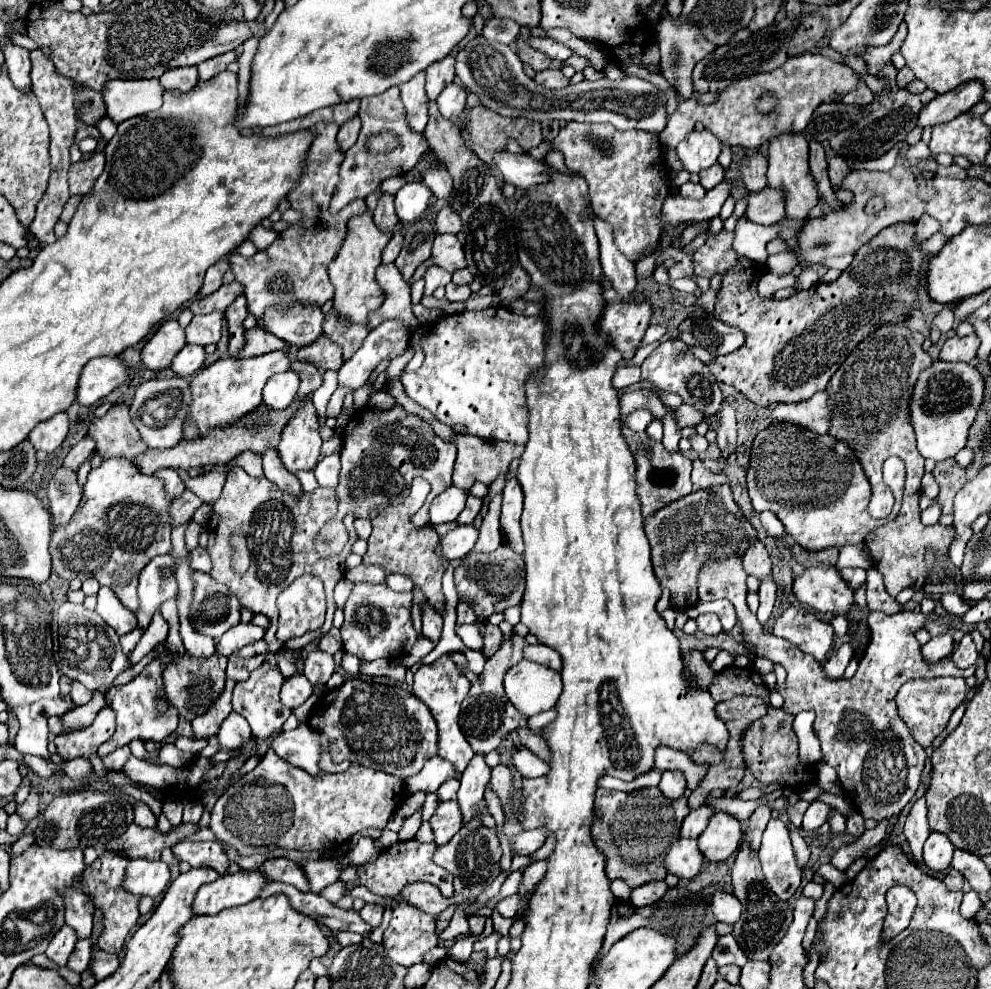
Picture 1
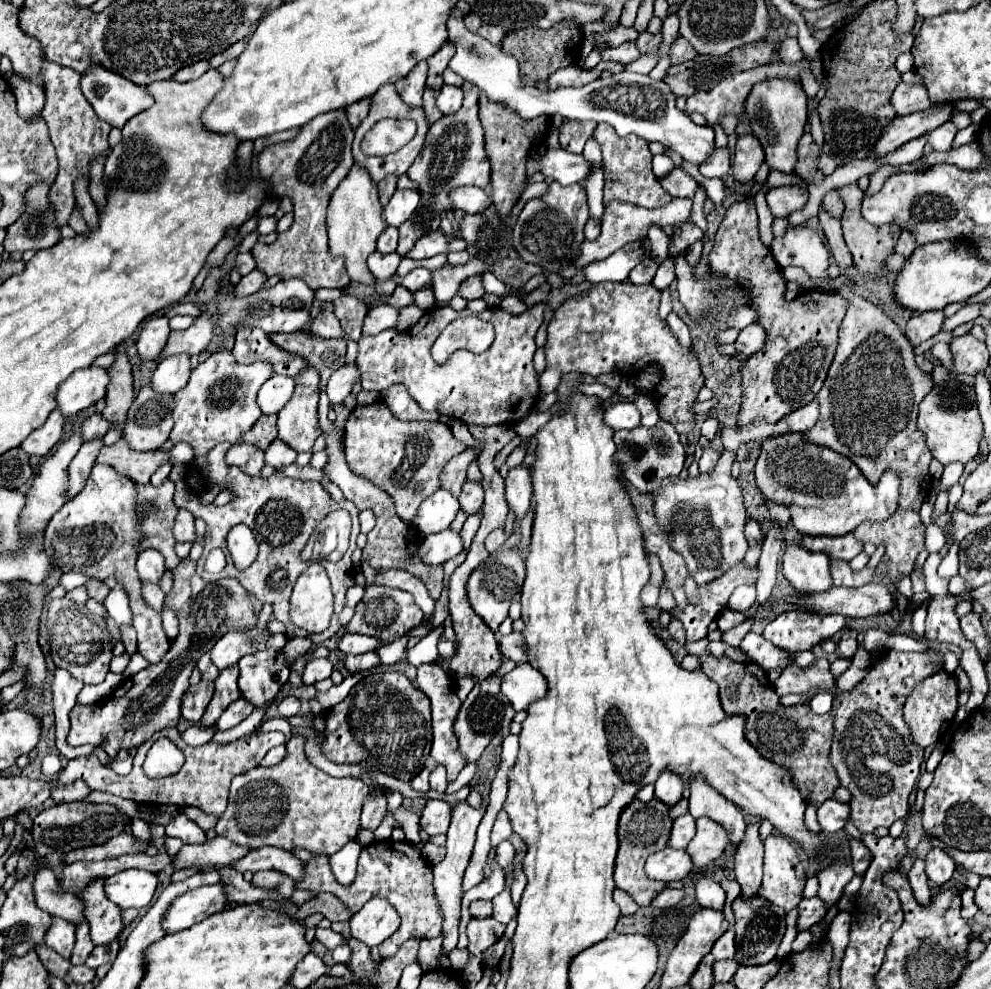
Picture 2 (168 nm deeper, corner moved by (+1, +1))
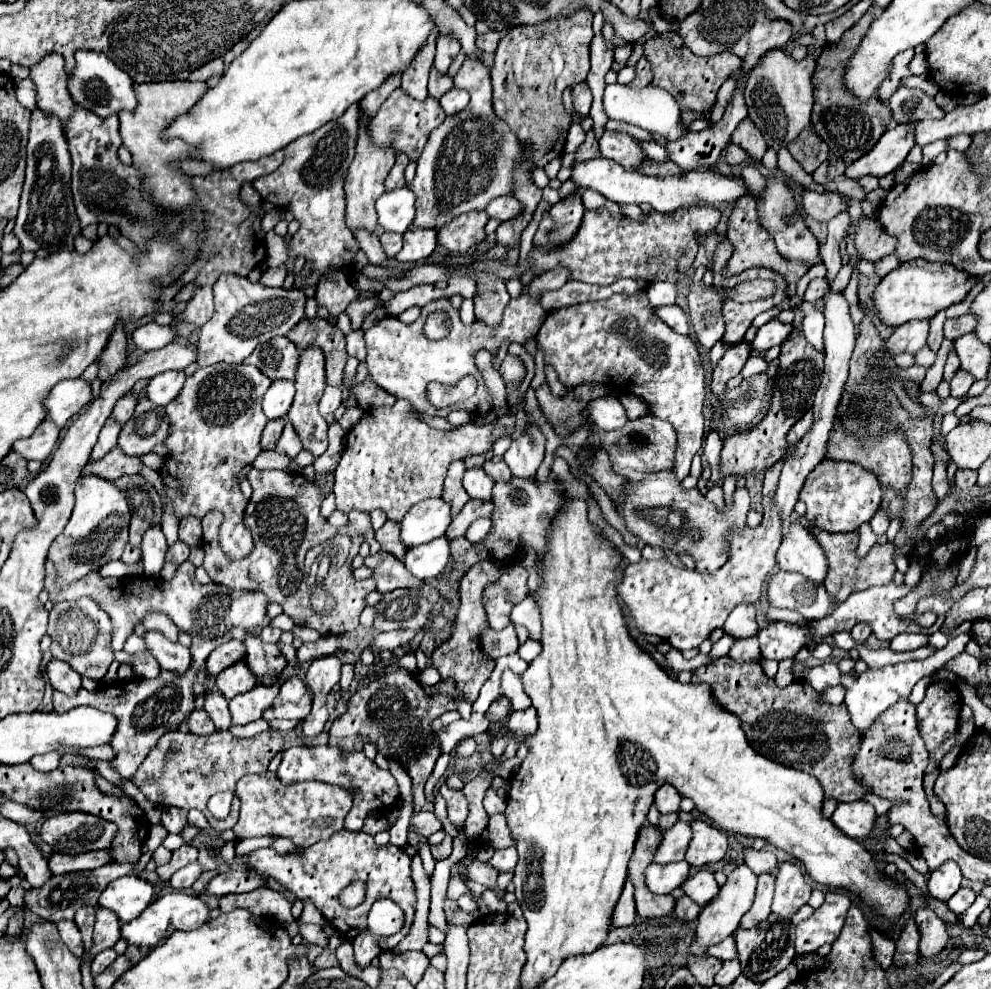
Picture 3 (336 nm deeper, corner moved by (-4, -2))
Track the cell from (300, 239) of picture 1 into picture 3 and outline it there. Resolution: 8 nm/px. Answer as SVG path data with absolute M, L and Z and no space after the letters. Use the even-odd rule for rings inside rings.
M358 104L350 106L346 114L342 114L342 118L336 118L334 122L322 126L322 130L316 130L314 134L306 134L294 140L290 146L284 148L284 162L278 170L252 182L254 190L262 196L263 201L269 201L279 208L286 209L288 206L288 210L300 222L300 230L292 236L290 258L286 266L302 288L316 286L322 276L330 274L330 268L342 268L354 262L358 244L344 222L346 198L342 186L348 166L354 158L356 136L358 136ZM298 256L304 256L306 260L314 262L312 274L302 276L294 272L294 260Z

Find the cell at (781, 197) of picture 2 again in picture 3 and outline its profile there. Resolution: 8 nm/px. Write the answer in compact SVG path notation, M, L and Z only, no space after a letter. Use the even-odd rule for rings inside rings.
M806 190L802 196L802 206L810 218L818 222L828 222L828 218L834 218L834 214L848 210L848 200L838 192Z

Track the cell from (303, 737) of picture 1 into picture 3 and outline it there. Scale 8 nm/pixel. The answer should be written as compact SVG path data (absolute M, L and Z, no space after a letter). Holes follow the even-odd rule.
M174 730L174 732L166 732L158 744L150 750L150 754L146 756L146 760L142 762L142 766L138 768L138 772L134 774L132 782L138 784L138 790L156 806L164 808L164 806L176 806L176 808L184 808L184 810L190 810L190 808L196 808L200 810L210 826L214 830L228 830L234 826L234 822L238 822L238 810L240 810L240 800L234 798L232 800L232 808L230 808L230 814L228 818L224 820L218 820L210 814L210 810L206 808L208 800L212 794L216 792L222 792L222 790L236 790L236 782L246 776L246 774L260 774L260 772L266 772L268 770L268 764L270 760L282 750L284 746L284 736L278 732L278 730L270 730L270 732L262 732L254 738L234 738L230 732L214 732L212 736L196 736L192 732L184 734L180 730Z

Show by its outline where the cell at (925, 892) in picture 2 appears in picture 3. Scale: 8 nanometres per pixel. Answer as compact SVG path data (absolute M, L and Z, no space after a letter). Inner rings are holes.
M924 906L916 914L916 926L920 932L920 954L922 958L934 958L948 946L948 932L944 922L934 914L932 908Z

